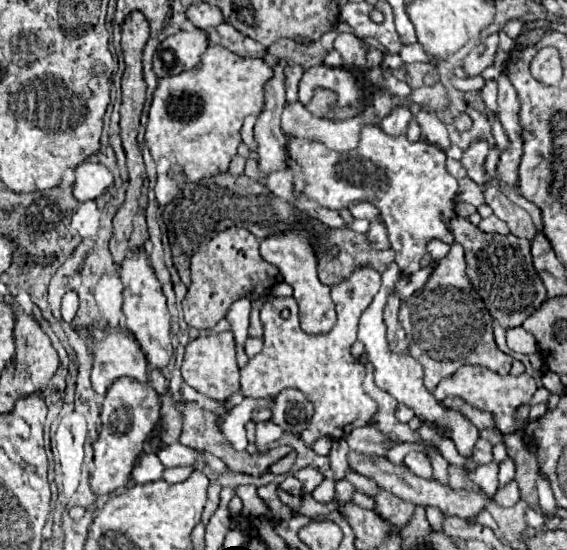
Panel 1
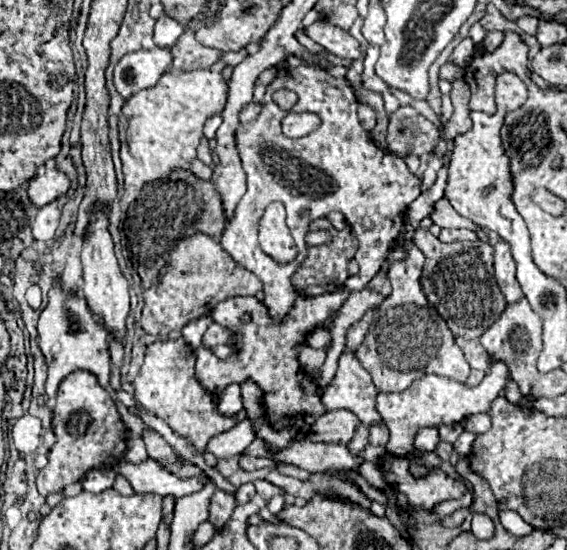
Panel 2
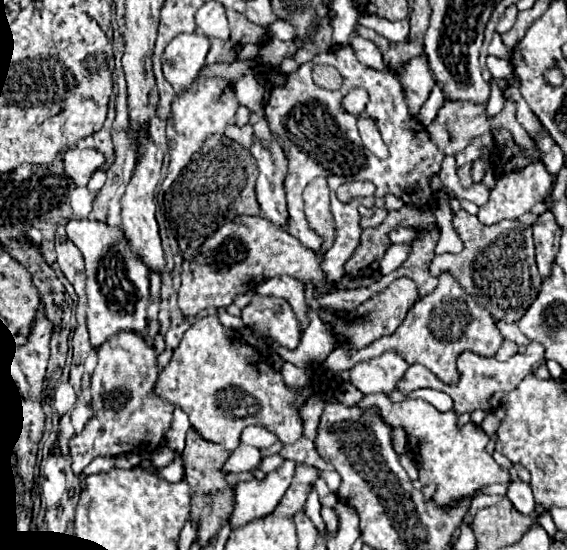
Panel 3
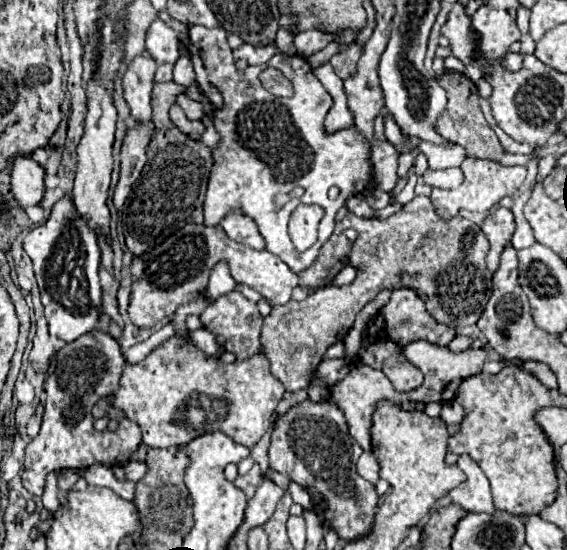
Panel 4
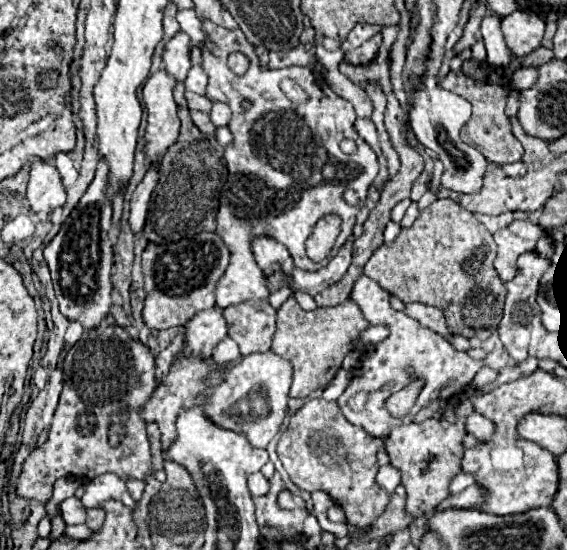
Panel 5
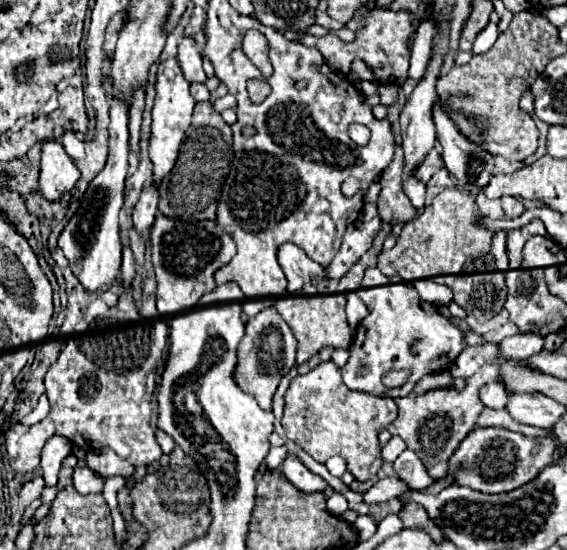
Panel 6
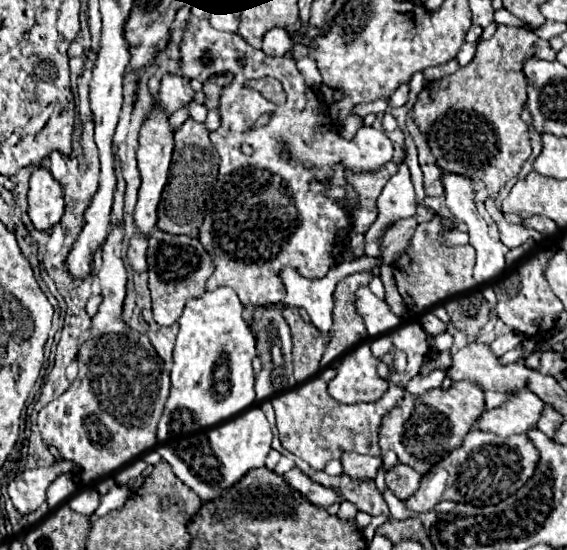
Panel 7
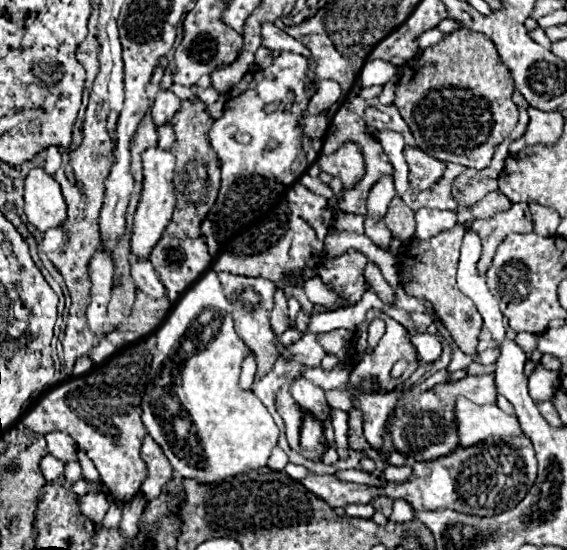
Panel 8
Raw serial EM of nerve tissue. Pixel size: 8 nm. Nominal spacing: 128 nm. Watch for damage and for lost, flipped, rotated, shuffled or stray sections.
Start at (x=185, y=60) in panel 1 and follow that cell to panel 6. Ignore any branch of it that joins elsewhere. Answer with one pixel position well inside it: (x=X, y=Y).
(x=173, y=110)

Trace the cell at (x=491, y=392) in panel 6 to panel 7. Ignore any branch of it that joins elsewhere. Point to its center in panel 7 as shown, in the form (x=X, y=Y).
(x=492, y=400)

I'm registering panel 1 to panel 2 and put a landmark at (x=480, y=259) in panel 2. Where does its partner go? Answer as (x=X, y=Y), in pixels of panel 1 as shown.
(x=518, y=242)

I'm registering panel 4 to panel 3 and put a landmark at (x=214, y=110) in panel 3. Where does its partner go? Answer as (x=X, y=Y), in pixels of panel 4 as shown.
(x=167, y=121)

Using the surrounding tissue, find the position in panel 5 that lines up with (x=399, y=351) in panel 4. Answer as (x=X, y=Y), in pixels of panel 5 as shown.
(x=416, y=363)

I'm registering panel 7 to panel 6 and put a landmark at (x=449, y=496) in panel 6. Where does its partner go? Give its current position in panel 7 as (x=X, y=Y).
(x=443, y=510)

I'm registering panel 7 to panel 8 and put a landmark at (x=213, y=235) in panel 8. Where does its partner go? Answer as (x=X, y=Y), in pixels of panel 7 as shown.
(x=206, y=231)

